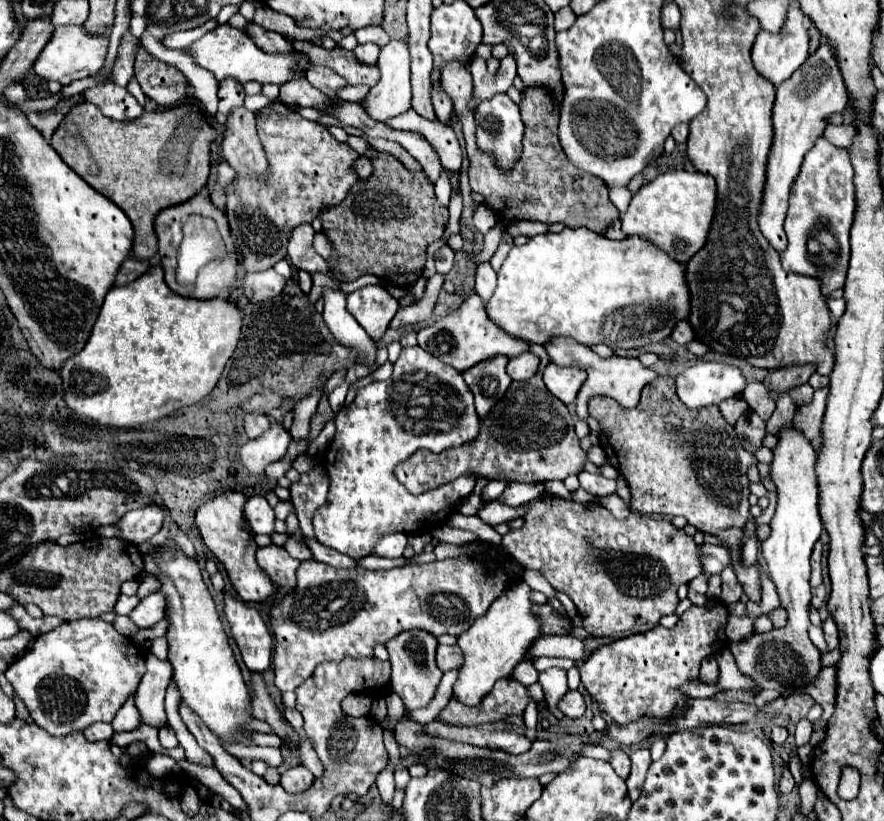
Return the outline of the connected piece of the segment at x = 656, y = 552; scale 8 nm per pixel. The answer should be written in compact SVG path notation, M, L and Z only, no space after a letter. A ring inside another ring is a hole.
M554 496L550 504L548 500L532 502L524 520L526 524L520 530L510 530L502 538L502 548L524 568L542 572L552 588L566 592L582 614L584 628L590 636L622 638L624 634L638 634L654 628L664 614L674 614L678 606L678 586L688 584L702 572L698 544L666 518L630 514L626 520L616 520L598 502L578 504Z

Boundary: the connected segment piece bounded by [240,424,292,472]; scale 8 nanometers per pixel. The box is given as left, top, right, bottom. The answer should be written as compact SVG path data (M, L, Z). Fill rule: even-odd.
M270 424L268 432L260 440L250 440L240 450L240 460L250 472L264 472L264 468L286 454L290 444L290 434L282 424Z

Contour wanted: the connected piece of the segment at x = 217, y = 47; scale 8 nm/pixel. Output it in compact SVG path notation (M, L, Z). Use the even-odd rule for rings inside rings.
M228 24L218 26L218 28L210 30L208 34L204 34L198 42L194 42L190 46L190 52L196 56L196 60L202 68L210 70L216 76L216 80L236 78L242 84L246 84L250 80L256 80L260 84L278 84L278 86L282 86L290 80L304 78L308 68L312 66L310 60L306 56L302 56L300 52L296 52L296 50L292 54L264 52L242 30L236 30Z

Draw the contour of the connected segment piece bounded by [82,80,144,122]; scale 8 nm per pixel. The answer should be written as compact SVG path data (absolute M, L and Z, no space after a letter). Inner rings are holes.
M110 80L100 86L84 90L82 96L86 102L92 102L104 116L118 120L118 122L140 118L144 112L144 108L136 102L136 98L126 88L116 86Z

